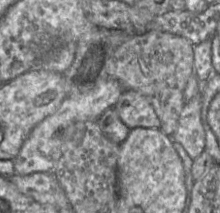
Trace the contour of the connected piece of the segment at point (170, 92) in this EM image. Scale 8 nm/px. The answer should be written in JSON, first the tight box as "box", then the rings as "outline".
{"box":[107,30,194,136],"outline":[[[158,30],[133,35],[118,46],[107,61],[109,78],[119,81],[125,89],[144,95],[152,104],[160,121],[160,130],[172,136],[176,130],[180,113],[184,106],[184,89],[194,70],[194,45],[186,38]]]}

